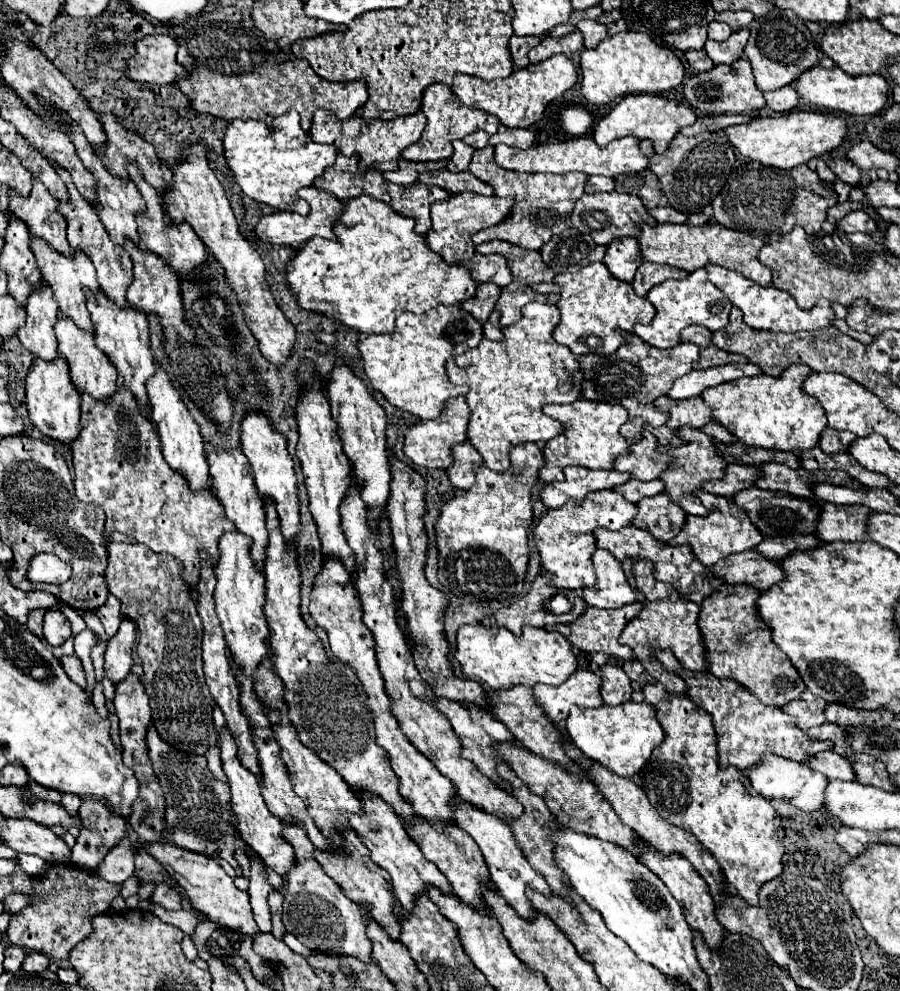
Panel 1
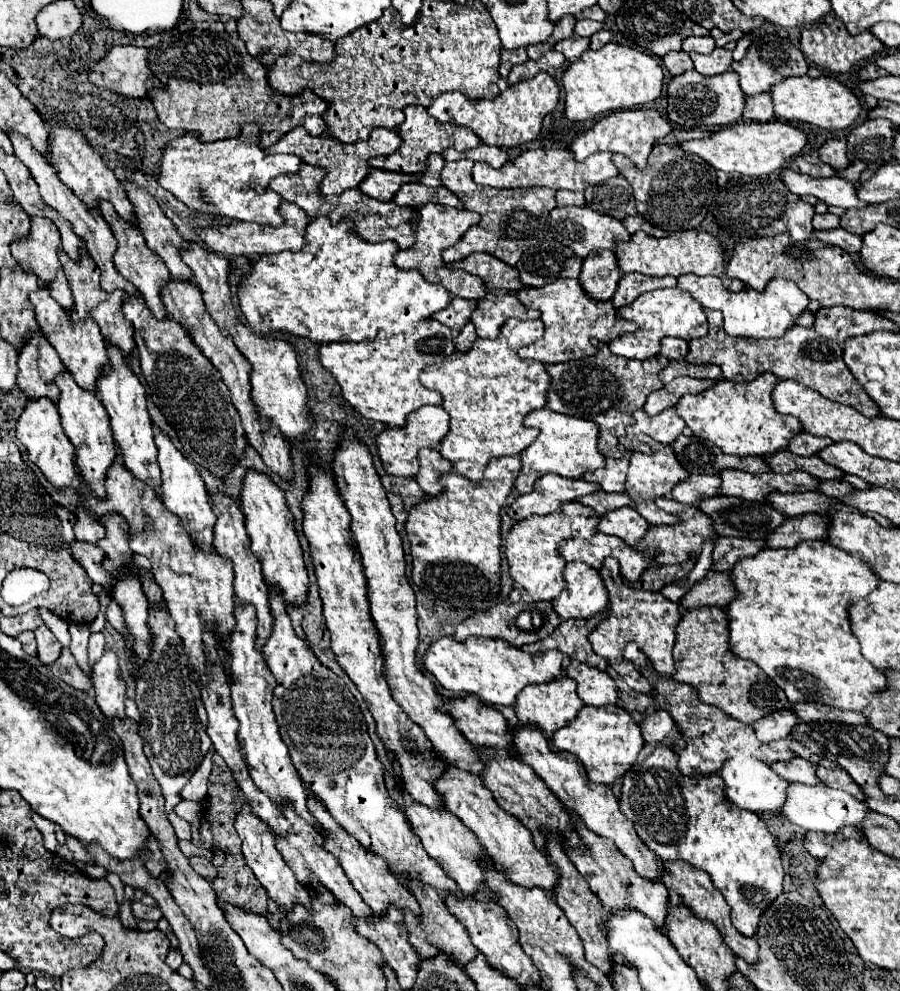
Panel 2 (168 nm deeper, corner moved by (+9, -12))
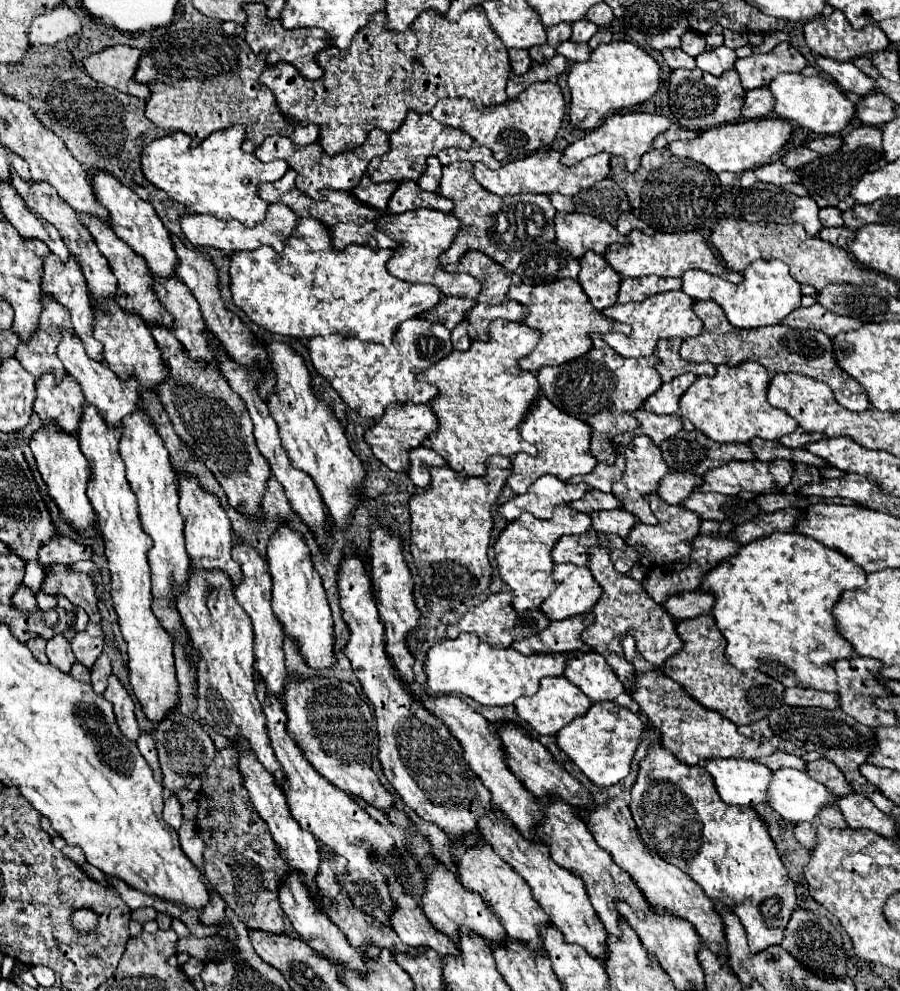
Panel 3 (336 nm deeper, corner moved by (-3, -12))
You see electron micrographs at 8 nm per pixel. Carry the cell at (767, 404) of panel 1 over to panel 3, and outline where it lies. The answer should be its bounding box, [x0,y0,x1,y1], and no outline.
[679,362,797,442]

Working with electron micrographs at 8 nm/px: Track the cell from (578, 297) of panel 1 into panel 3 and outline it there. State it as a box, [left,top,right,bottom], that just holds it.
[509,280,613,372]

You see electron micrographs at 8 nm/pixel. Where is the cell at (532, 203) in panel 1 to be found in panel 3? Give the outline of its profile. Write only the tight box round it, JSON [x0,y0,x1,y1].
[439,162,555,272]

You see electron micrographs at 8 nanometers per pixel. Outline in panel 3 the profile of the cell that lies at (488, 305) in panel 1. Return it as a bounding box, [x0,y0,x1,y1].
[419,298,475,330]

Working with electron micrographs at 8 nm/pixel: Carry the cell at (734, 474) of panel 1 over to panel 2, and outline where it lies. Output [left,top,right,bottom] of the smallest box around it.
[671,476,719,506]

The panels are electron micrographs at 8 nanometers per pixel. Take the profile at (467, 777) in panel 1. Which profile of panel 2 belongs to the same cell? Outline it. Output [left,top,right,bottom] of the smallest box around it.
[435,762,557,892]

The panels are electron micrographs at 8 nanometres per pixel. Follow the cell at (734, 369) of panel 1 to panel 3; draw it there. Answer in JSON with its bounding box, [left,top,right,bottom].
[643,374,693,414]

